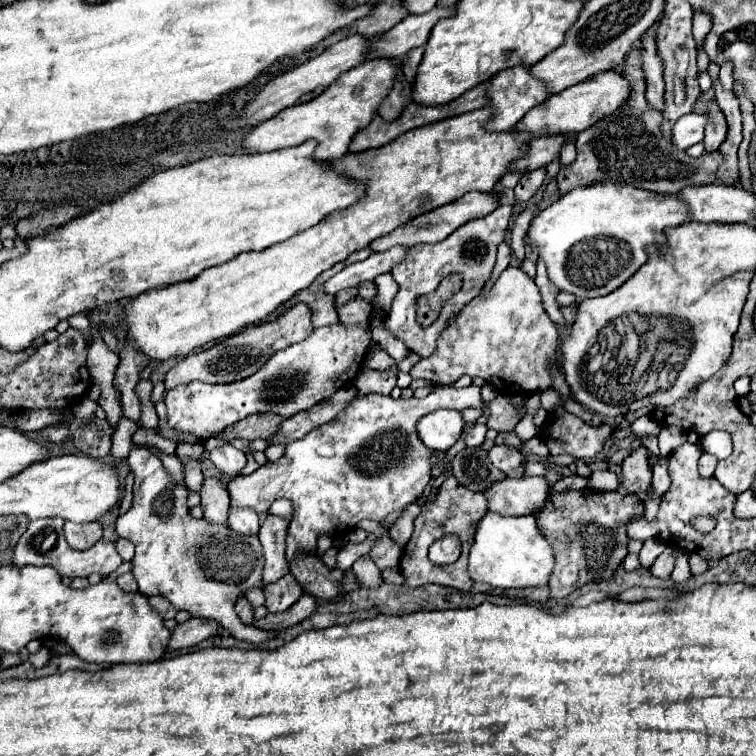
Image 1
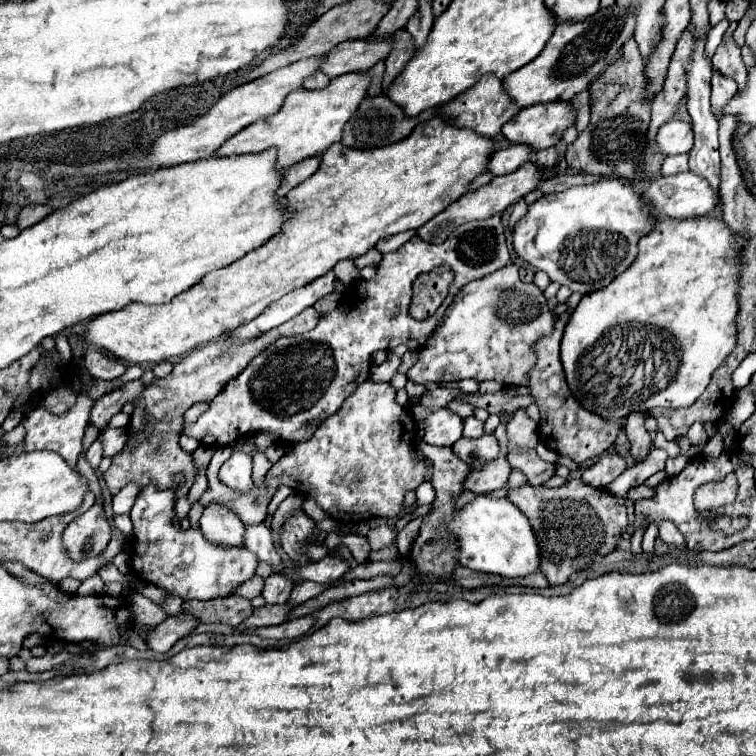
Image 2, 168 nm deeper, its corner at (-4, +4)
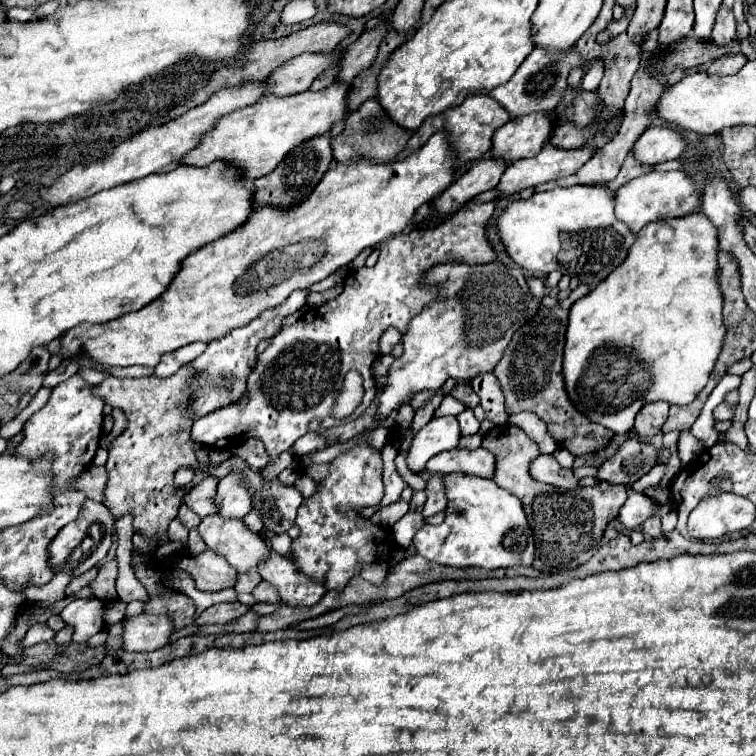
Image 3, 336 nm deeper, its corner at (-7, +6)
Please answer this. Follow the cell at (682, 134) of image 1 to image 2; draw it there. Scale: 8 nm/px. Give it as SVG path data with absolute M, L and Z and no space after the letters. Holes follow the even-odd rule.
M671 120L671 122L667 122L667 124L663 124L659 128L655 142L657 142L659 152L665 154L665 156L689 152L693 148L691 124L679 122L679 120Z

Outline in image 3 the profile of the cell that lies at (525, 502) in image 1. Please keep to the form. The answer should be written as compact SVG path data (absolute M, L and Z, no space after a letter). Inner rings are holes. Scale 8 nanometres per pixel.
M454 448L448 452L440 452L432 456L426 464L426 468L436 474L452 474L452 472L462 472L468 476L480 476L480 478L494 478L496 470L496 458L492 452L486 448L478 450L462 450Z

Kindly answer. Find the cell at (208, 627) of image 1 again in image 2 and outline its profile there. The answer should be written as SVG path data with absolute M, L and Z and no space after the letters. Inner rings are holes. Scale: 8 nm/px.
M183 614L167 616L161 624L149 630L145 642L153 652L167 652L179 638L191 634L197 624L199 620L195 620L193 616L183 616Z

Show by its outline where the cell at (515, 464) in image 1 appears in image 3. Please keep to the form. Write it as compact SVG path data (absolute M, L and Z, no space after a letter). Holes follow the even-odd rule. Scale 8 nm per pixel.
M540 454L538 458L534 458L532 466L530 466L530 474L538 482L552 484L552 486L558 486L564 490L578 488L578 480L574 478L572 470L562 468L552 454Z

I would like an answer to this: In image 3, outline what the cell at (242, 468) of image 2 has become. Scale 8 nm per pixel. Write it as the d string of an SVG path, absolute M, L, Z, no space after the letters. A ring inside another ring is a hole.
M240 470L224 476L216 494L218 514L224 518L244 518L252 508L252 490L248 490L248 478Z

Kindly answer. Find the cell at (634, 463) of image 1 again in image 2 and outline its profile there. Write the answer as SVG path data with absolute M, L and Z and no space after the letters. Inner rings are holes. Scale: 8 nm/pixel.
M633 412L625 418L625 432L631 442L631 454L635 460L643 460L651 450L651 434L645 428L649 412Z

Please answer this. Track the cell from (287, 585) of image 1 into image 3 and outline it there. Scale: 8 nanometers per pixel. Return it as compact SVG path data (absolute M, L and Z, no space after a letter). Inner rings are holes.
M264 580L254 588L252 594L258 602L276 602L276 600L280 600L276 590L272 590L272 586L268 586L268 582L264 582Z

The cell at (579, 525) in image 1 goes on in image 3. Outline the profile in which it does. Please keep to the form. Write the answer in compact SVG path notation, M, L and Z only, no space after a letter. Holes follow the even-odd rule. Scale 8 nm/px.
M512 424L496 426L490 434L486 434L484 448L496 454L498 460L494 482L500 488L510 490L524 504L524 512L536 540L536 558L534 558L536 570L548 574L570 570L582 566L584 562L588 562L588 558L592 558L592 554L596 554L596 550L600 550L606 526L612 520L616 520L620 506L628 498L624 486L600 482L596 486L560 490L548 484L540 484L528 472L530 462L540 454L538 444L524 430Z

